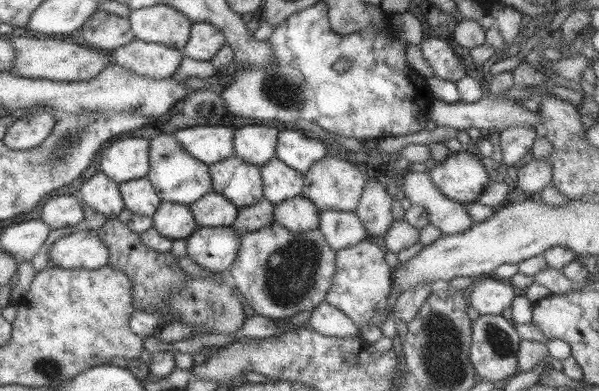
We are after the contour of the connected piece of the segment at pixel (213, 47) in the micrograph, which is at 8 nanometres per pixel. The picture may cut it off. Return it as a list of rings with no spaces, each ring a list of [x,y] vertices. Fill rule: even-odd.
[[[191,22],[189,40],[183,46],[182,55],[195,61],[209,61],[226,44],[223,33],[204,22]]]

